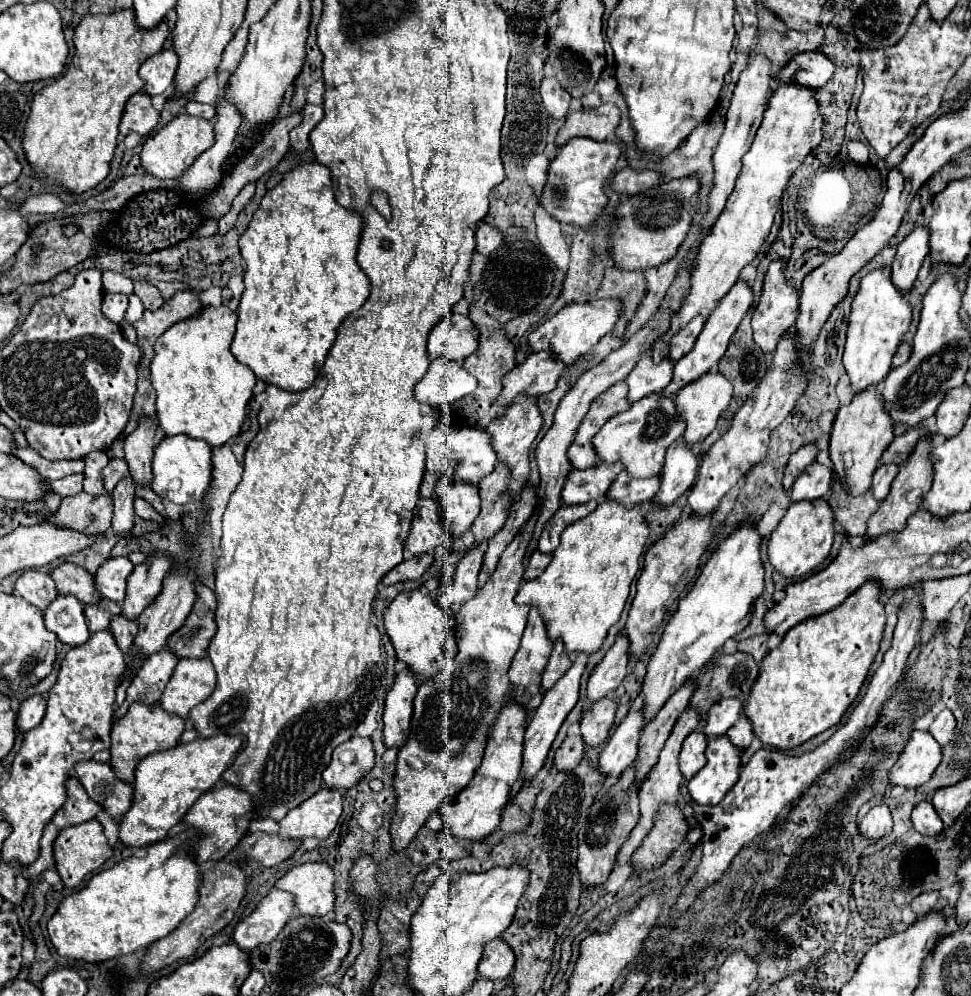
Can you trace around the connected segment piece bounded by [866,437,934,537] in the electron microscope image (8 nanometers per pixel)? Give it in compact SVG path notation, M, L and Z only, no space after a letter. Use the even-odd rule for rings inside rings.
M922 437L916 443L910 457L900 465L900 471L898 471L898 475L892 483L888 497L884 501L880 501L878 511L870 517L866 537L878 537L878 535L884 535L884 533L890 533L890 531L902 531L904 525L906 525L906 519L920 509L922 497L928 493L928 489L932 485L932 477L934 477L934 473L932 473L934 465L932 465L930 453L932 453L932 441L930 441L930 437Z

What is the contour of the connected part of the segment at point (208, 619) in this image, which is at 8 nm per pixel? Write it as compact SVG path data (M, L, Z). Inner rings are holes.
M206 585L196 587L198 599L184 621L182 629L166 641L166 649L170 649L176 659L202 659L206 657L206 645L210 637L214 637L214 605L218 605L214 591Z

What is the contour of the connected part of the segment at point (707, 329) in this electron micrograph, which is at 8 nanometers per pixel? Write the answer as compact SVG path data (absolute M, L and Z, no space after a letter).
M738 281L738 283L734 285L734 289L730 289L730 293L720 301L718 309L706 319L706 325L704 325L702 333L698 335L698 341L696 341L692 353L688 353L686 357L682 357L682 361L678 361L678 363L674 365L674 377L672 377L670 385L664 389L668 397L670 397L670 395L676 395L678 389L682 389L682 387L688 385L690 381L694 381L694 379L698 379L700 375L704 375L706 371L710 371L710 369L722 359L722 355L724 355L726 349L728 349L730 337L736 333L740 321L744 319L744 315L746 315L748 309L752 307L752 301L754 301L754 293L752 293L752 287L750 287L746 281Z

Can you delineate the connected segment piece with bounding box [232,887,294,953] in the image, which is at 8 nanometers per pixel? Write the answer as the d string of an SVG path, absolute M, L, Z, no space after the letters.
M276 887L256 905L256 909L242 919L232 933L232 941L244 951L252 953L258 945L274 941L294 911L292 895Z

